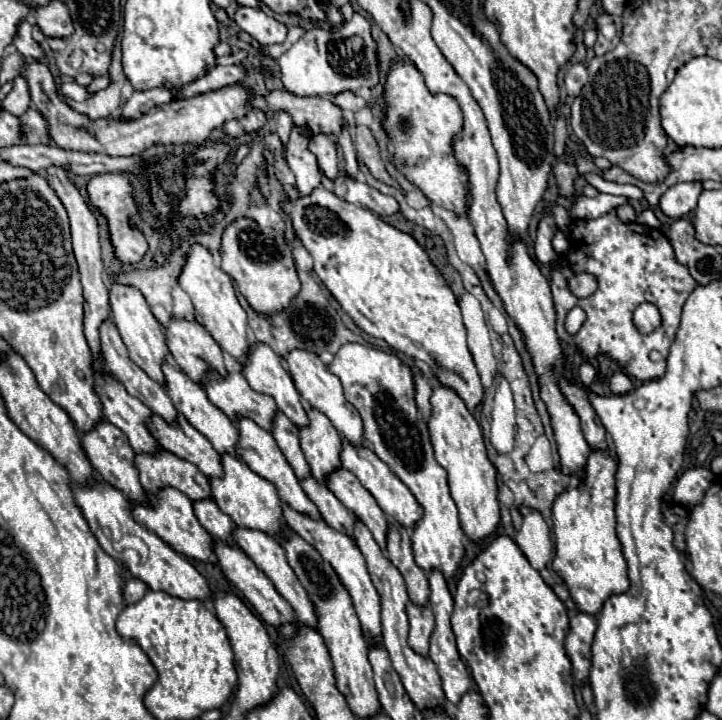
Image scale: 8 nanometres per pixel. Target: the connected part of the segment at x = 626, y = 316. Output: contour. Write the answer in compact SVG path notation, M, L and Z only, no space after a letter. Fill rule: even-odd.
M616 211L590 221L576 219L570 225L570 247L562 257L558 257L552 249L554 229L556 225L552 217L544 217L540 221L534 255L540 263L550 267L550 289L556 309L558 337L576 345L586 359L596 359L598 353L606 351L628 375L640 381L660 379L666 371L666 357L680 325L680 309L688 293L696 287L688 267L676 261L674 251L660 229L650 229L640 223L622 223L616 217ZM558 263L566 263L566 267L558 267ZM572 273L594 275L598 289L590 297L574 297L568 289L568 275ZM644 301L654 303L662 313L662 325L650 335L642 335L632 323L634 309ZM574 305L580 305L586 311L586 321L578 335L568 335L564 329L564 317ZM652 351L660 351L660 361L650 359Z

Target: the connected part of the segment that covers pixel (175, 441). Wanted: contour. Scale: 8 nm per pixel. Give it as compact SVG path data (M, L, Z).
M152 415L148 427L164 449L168 449L170 453L184 461L192 461L192 465L196 465L206 477L214 479L224 475L220 455L216 453L216 449L202 433L188 425L184 417L178 415L176 423L168 425L162 417Z

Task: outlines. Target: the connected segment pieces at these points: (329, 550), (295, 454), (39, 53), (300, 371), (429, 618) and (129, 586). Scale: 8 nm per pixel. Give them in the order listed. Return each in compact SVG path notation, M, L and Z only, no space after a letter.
M288 505L284 507L284 519L288 521L288 527L294 533L298 533L306 543L310 543L322 555L322 559L332 565L332 569L336 571L338 579L342 581L342 585L346 587L346 591L352 597L354 609L356 609L358 619L362 623L362 631L368 637L368 643L374 645L374 647L380 647L382 645L382 633L380 633L380 597L378 597L376 587L370 581L370 575L368 575L368 569L366 569L366 561L364 561L360 549L356 547L356 543L348 535L344 535L344 533L328 527L324 521L312 521L310 517L294 511Z
M278 413L274 419L272 437L276 439L278 447L286 455L286 459L292 465L298 479L308 479L310 477L310 465L304 459L298 429L296 429L296 425L292 425L292 421L288 421L288 417L284 417L284 413Z
M28 21L20 23L18 35L14 37L14 45L26 57L26 61L40 61L46 55L44 49L32 39L32 25Z
M294 349L294 351L286 357L286 363L288 363L288 371L290 371L290 375L292 375L292 379L294 379L294 385L296 385L298 393L302 395L302 399L304 399L310 407L314 407L316 411L320 411L322 415L326 415L326 417L330 419L330 423L336 427L336 431L338 431L350 445L362 447L362 445L364 445L362 419L360 419L360 413L356 411L356 407L346 401L340 379L326 369L326 365L320 361L320 357L316 357L314 353L302 351L302 349Z
M414 603L406 605L406 613L410 621L408 643L418 655L428 657L428 641L434 631L434 615L430 607L416 607Z
M130 579L130 581L126 583L126 587L124 587L124 601L126 601L128 605L132 605L132 603L140 601L140 597L144 597L146 591L148 591L148 587L146 587L144 581L140 581L140 579Z

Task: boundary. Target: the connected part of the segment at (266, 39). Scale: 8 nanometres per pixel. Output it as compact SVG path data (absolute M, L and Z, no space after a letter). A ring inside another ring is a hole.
M238 5L234 13L236 25L246 31L250 37L254 37L260 45L272 45L272 43L284 43L286 39L286 25L276 21L274 17L266 15L260 7L246 7Z

